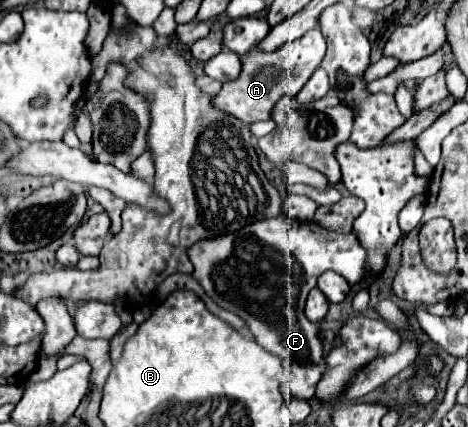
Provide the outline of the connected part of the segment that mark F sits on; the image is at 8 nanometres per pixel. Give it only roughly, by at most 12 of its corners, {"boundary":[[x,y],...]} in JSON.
{"boundary":[[283,214],[189,250],[193,278],[283,360],[327,370],[303,314],[317,278],[367,280],[359,238]]}

